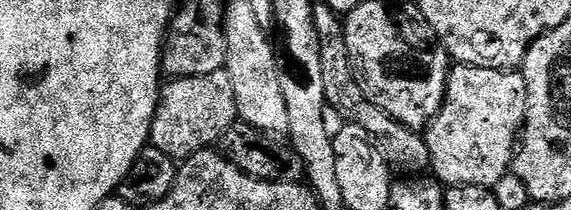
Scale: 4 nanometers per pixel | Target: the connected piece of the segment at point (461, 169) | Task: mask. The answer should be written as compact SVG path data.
M456 65L449 70L448 81L444 84L444 98L440 104L440 109L436 116L433 117L432 122L428 124L426 130L423 132L424 143L428 146L428 159L432 162L432 171L441 179L441 184L448 187L486 187L489 189L495 188L495 183L503 177L504 171L506 175L506 168L510 163L510 156L514 151L514 144L518 139L518 132L522 127L522 95L518 90L518 83L511 79L507 70L501 69L495 71L494 69L476 68L470 66Z

